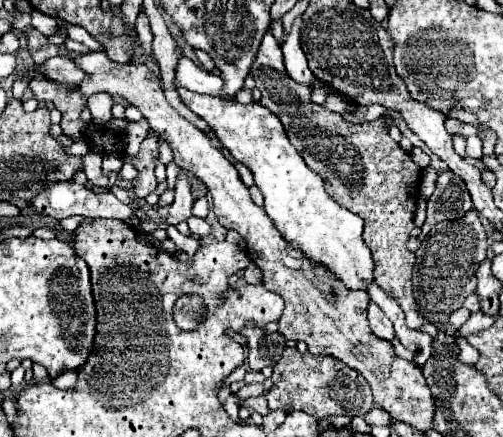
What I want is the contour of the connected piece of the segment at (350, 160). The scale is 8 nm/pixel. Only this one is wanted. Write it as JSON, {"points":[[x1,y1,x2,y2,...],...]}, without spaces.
{"points":[[270,32,264,34,260,50,254,58,254,66,250,68,250,74,256,80,256,88,262,92,260,104,266,106,268,110,272,110,280,122,284,124,286,136,290,138,292,146,300,152,300,156,304,158,306,166,310,166,310,170,314,170,316,174,322,176,326,192,344,208,348,208,350,212,358,214,364,220,364,242,366,246,372,250,374,256,374,278,376,284,396,302,400,302,402,312,406,314,406,326,410,330,418,330,422,324,426,324,428,320,422,318,414,294,412,294,412,266,414,266,414,254,406,250,406,242,410,238,410,232,414,228,414,210,416,210,416,198,418,198,418,188,420,188,420,166,412,162,410,154,406,154,390,136,388,130,384,128,384,122,374,120,368,124,350,124,344,120,342,114,330,112,322,106,316,106,310,102,310,88,302,86,298,82,294,82,284,68,282,62,282,50,278,46,278,42,274,42,274,36]]}

